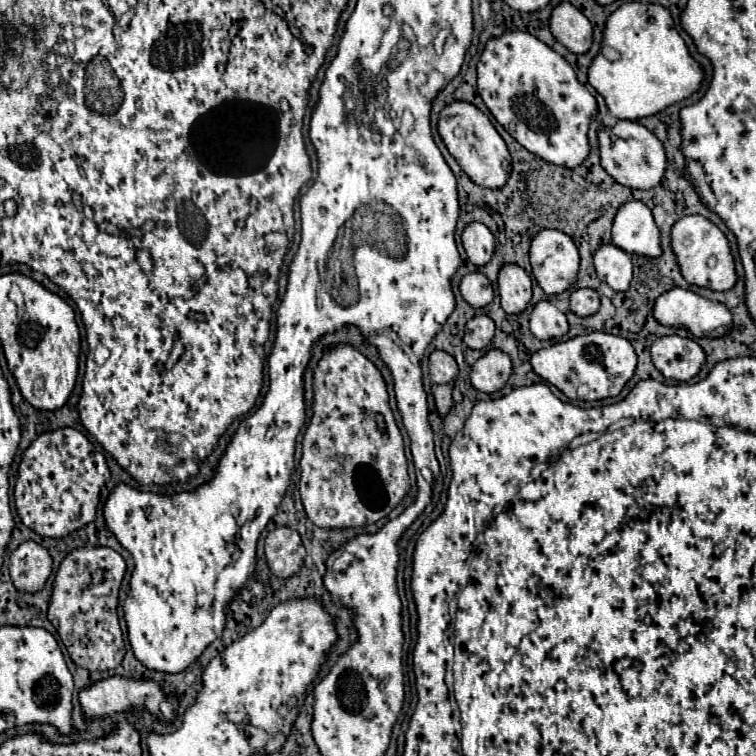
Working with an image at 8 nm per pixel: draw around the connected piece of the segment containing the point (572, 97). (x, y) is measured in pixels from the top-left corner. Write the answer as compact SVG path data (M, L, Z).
M513 31L489 39L477 63L477 89L493 117L529 153L567 169L587 159L587 131L597 115L597 101L577 81L571 65L537 37Z

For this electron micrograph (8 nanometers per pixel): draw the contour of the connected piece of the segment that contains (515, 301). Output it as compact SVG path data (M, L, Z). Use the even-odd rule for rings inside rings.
M503 265L499 271L499 297L507 313L523 313L531 303L531 277L519 265Z

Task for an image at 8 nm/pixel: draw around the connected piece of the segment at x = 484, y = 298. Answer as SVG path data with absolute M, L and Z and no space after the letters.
M469 273L461 279L461 295L463 299L475 307L475 309L483 309L485 305L489 305L495 297L493 293L493 287L489 283L489 279L483 275L483 273Z

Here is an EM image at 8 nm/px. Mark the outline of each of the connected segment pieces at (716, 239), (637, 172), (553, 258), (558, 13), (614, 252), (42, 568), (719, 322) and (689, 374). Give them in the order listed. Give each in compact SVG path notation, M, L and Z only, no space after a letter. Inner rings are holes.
M689 215L679 219L673 225L673 251L677 255L679 267L687 283L697 285L697 287L707 287L713 291L727 291L735 285L737 281L737 271L735 271L735 259L729 247L727 237L721 233L721 229L711 223L703 215Z
M619 121L615 127L603 127L599 131L599 147L603 169L621 185L633 189L653 189L655 185L661 185L667 169L667 155L663 143L647 127L635 121Z
M555 229L539 231L529 251L533 275L547 295L573 287L579 273L579 251L571 237Z
M561 3L551 13L551 33L569 51L583 55L593 43L593 27L589 19L571 3Z
M601 245L595 253L597 277L615 291L627 291L633 277L631 255L615 245Z
M25 541L11 553L9 575L17 591L35 593L41 591L51 577L51 565L53 557L43 545L35 541Z
M675 287L667 293L663 293L657 303L655 303L655 311L653 311L655 319L661 323L661 325L667 325L667 327L685 327L689 329L695 337L719 337L721 333L727 333L733 325L733 317L731 317L731 311L723 305L723 303L717 303L717 301L709 301L693 291L687 291L687 289L681 289L681 287Z
M679 335L657 339L651 347L651 357L655 367L667 379L675 379L675 381L693 379L705 363L703 349L693 339Z

